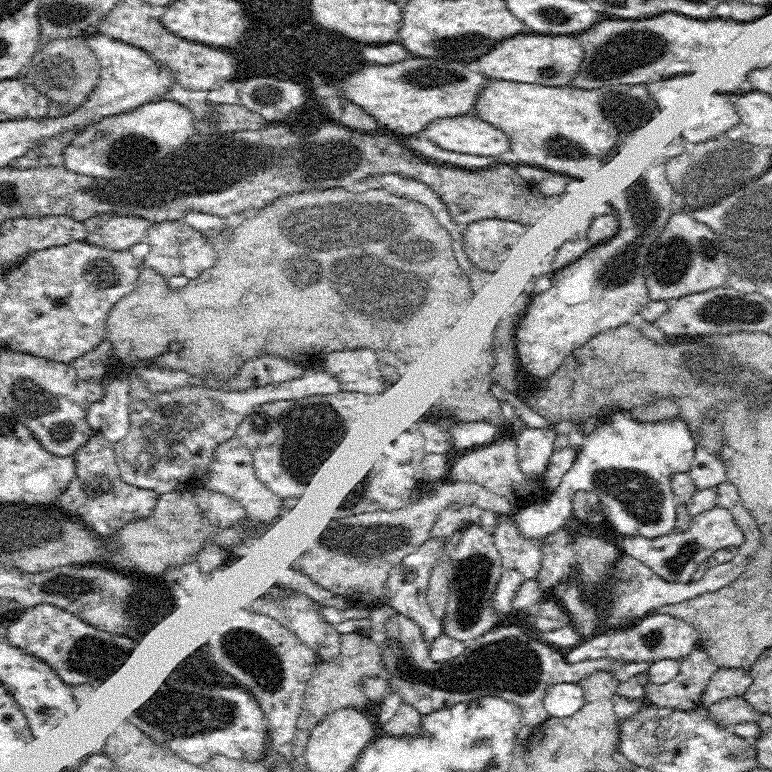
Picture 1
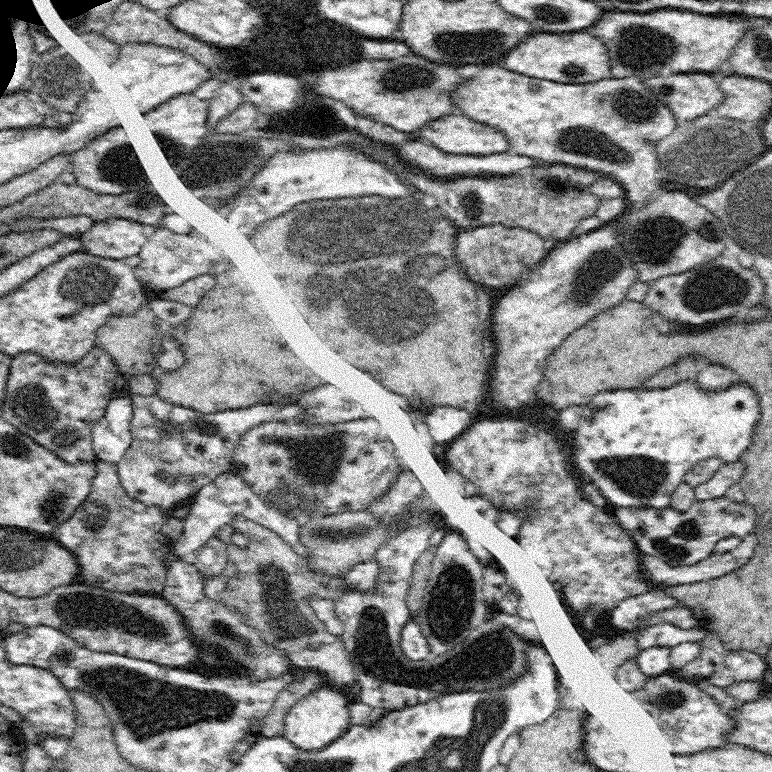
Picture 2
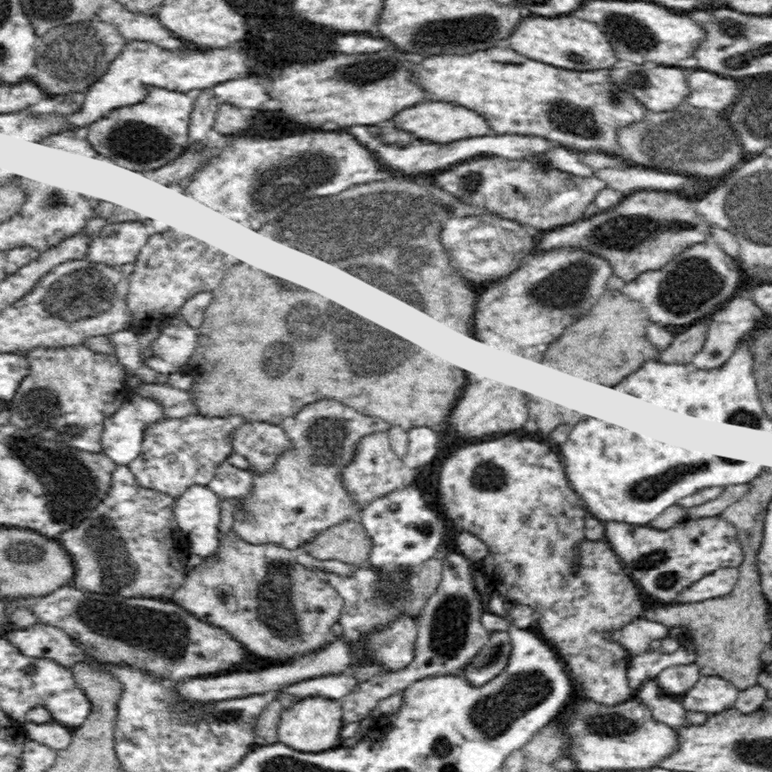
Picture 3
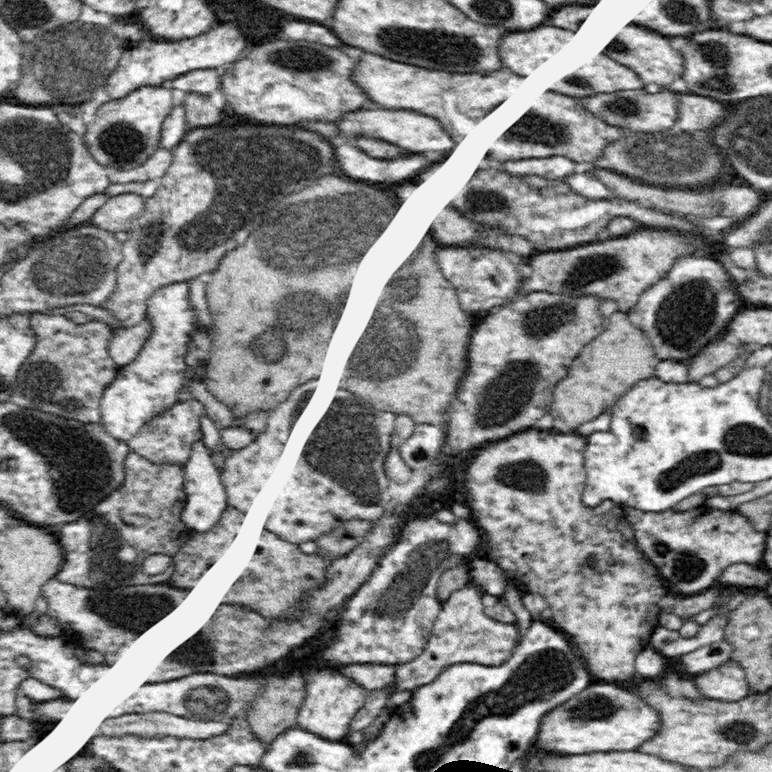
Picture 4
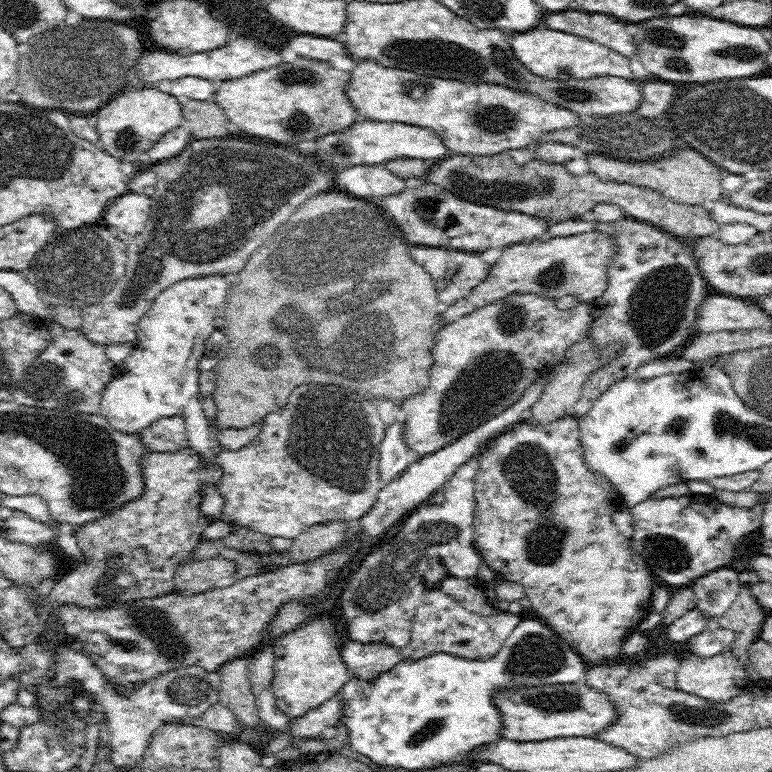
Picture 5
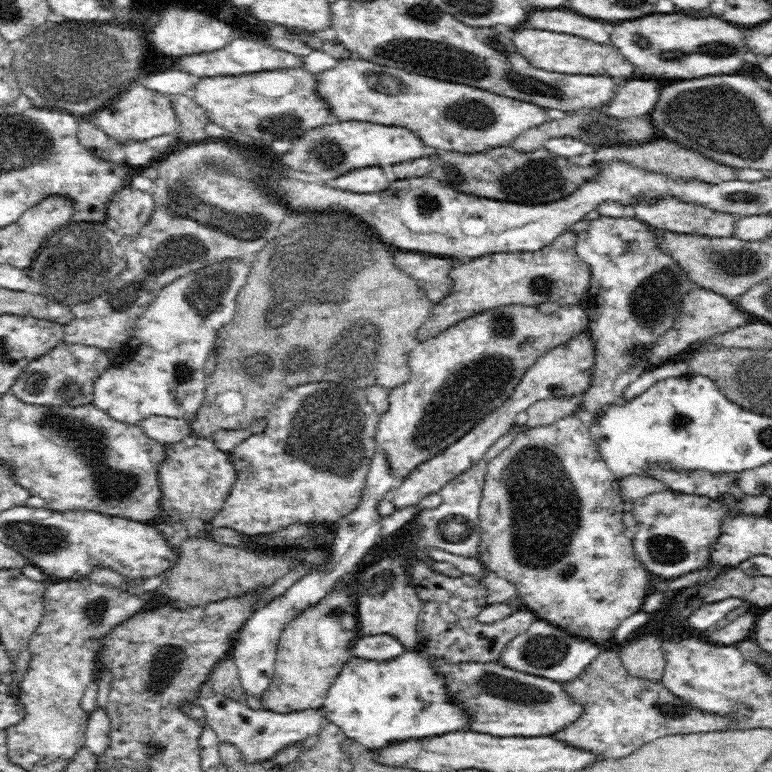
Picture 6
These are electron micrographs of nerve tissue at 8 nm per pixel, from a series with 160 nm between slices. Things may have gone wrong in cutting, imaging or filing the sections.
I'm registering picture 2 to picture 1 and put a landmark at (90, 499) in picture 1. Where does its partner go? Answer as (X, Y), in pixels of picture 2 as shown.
(93, 523)

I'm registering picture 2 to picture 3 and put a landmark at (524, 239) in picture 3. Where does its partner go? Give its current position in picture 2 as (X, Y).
(524, 249)

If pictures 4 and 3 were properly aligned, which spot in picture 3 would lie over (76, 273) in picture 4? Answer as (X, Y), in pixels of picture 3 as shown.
(76, 300)

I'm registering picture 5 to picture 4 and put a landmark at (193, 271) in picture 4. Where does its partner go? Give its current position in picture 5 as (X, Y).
(202, 277)

